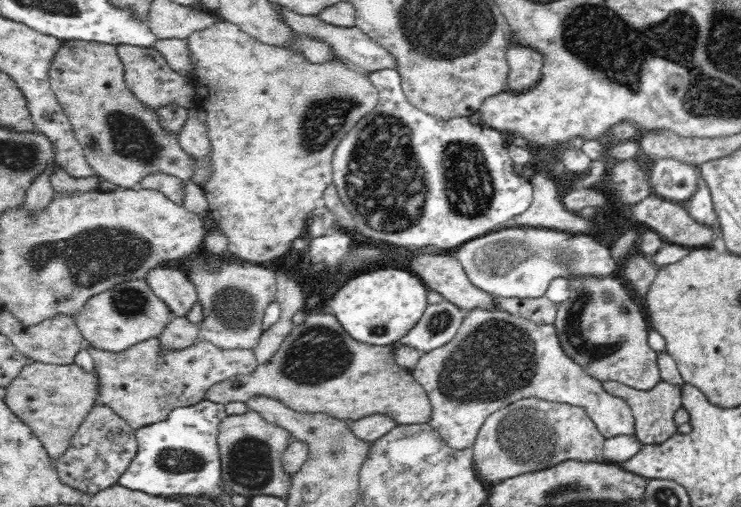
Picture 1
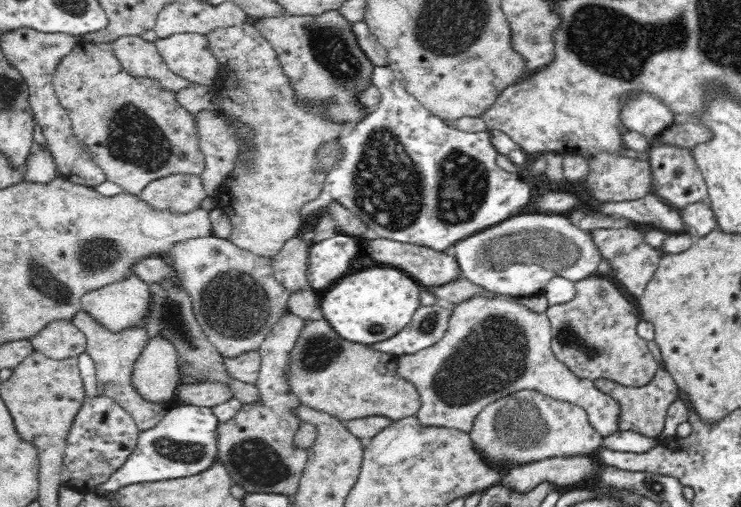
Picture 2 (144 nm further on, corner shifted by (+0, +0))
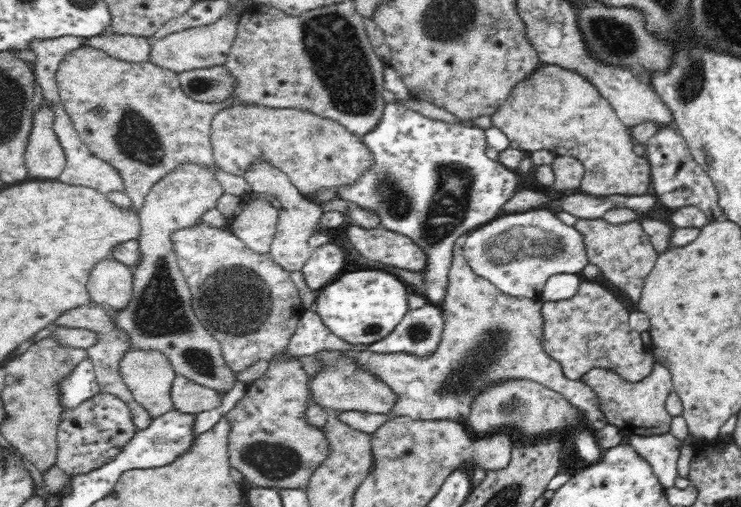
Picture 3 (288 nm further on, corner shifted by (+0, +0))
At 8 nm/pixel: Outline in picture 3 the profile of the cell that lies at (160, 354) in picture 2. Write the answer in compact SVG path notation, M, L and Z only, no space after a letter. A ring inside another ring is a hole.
M130 350L126 352L122 358L120 358L120 376L124 378L126 386L132 390L136 402L148 410L148 414L152 418L158 418L158 416L164 416L166 412L172 412L174 410L174 402L172 402L172 396L170 396L170 388L172 388L172 380L176 376L176 370L172 368L170 360L156 352L156 350Z

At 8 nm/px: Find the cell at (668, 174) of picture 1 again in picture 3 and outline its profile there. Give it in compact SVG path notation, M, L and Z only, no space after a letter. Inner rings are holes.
M674 124L660 126L660 130L646 142L646 154L652 170L652 188L654 196L662 204L662 208L678 210L684 206L694 206L704 212L708 220L712 220L714 210L720 208L720 196L716 190L716 184L708 176L708 172L694 160L686 138L680 134L680 130Z

